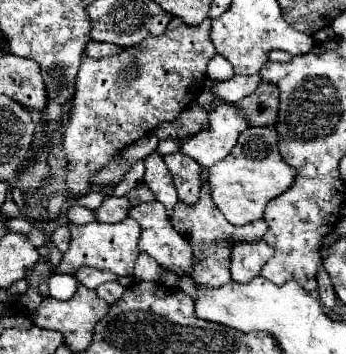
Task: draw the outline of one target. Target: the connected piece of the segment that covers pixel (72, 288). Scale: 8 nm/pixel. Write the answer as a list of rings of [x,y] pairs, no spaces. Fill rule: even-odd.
[[[53,275],[49,279],[49,295],[59,301],[67,301],[77,293],[79,281],[73,275]]]

